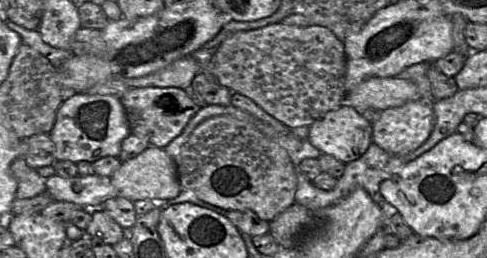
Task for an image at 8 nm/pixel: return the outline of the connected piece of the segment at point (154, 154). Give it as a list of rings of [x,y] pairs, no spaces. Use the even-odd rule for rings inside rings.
[[[149,146],[142,153],[122,162],[122,165],[110,176],[112,185],[119,197],[133,202],[140,199],[171,199],[183,190],[177,174],[174,158],[165,148]]]

